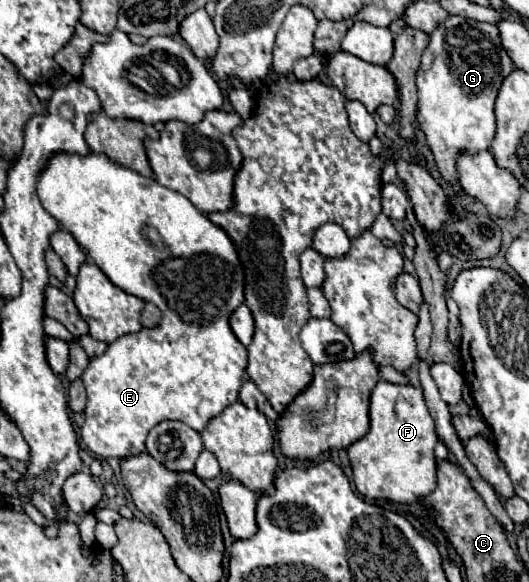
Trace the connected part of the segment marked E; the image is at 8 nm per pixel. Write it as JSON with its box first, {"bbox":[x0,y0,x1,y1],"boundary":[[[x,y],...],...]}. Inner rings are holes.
{"bbox":[37,152,247,458],"boundary":[[[97,152],[51,154],[37,176],[37,196],[117,288],[153,302],[163,312],[159,326],[117,338],[103,356],[91,358],[83,372],[87,406],[81,438],[87,448],[103,458],[129,458],[147,452],[145,438],[161,420],[179,420],[201,432],[211,416],[237,400],[247,368],[247,350],[229,328],[231,312],[243,302],[243,270],[225,230],[215,226],[179,192]]]}

